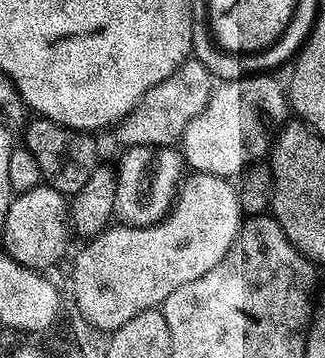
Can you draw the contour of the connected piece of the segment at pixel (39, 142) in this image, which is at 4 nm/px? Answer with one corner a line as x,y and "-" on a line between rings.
33,116
26,121
23,127
25,142
23,148
35,156
35,161
39,164
41,181
44,185
55,188
60,194
72,196
87,184
91,172
99,165
97,158
97,142
92,133
83,130
72,130
66,126
61,126
58,122
51,121
50,118

